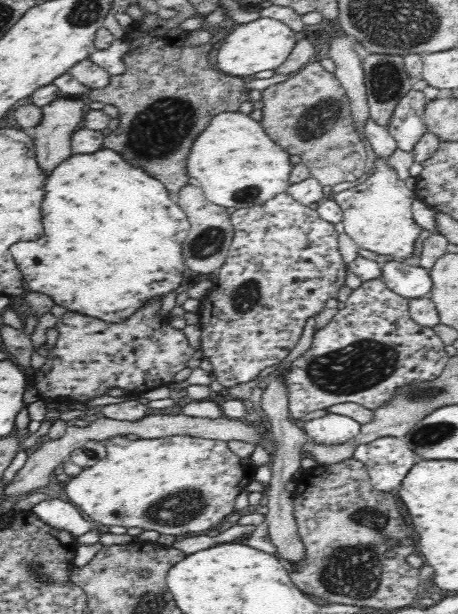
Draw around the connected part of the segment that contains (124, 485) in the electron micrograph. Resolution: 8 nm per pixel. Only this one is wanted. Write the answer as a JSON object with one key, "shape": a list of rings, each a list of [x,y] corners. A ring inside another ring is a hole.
{"shape":[[[173,435],[129,440],[126,436],[118,436],[105,443],[106,457],[72,477],[64,493],[66,500],[99,525],[157,530],[160,534],[179,537],[204,533],[236,511],[237,496],[254,480],[257,470],[252,458],[237,456],[227,443],[215,439]]]}

